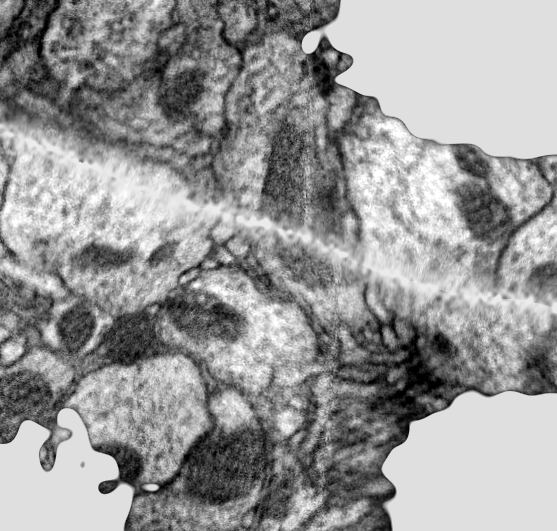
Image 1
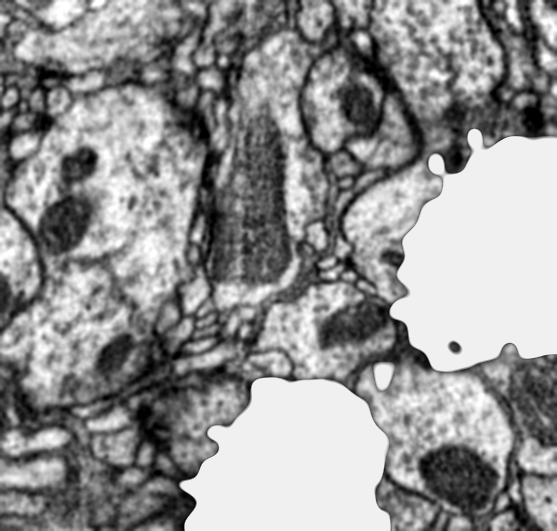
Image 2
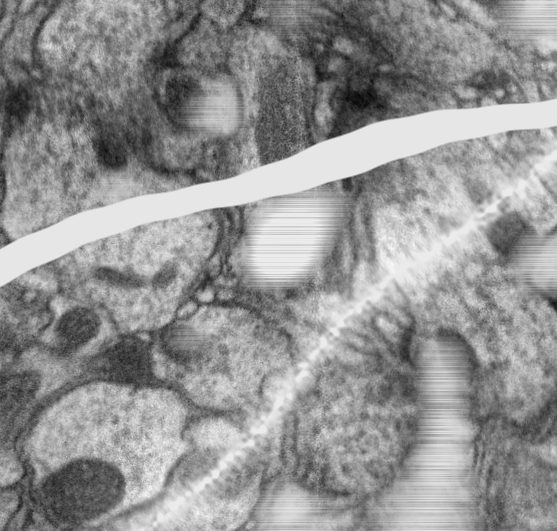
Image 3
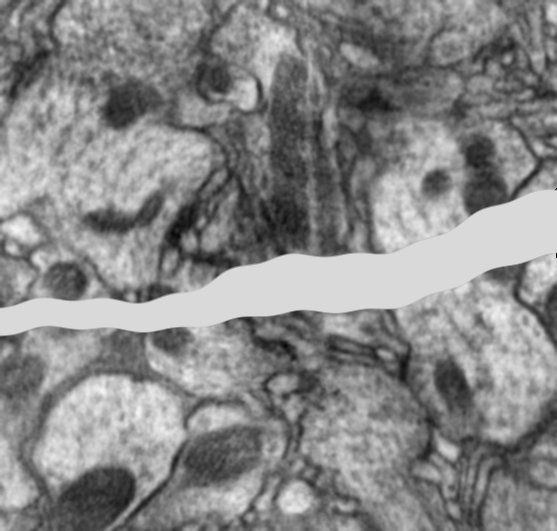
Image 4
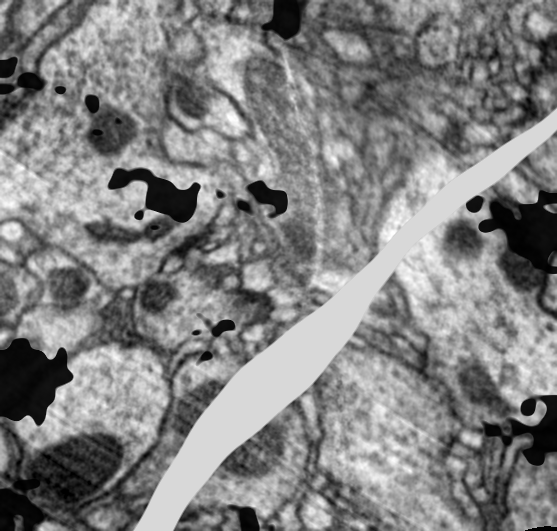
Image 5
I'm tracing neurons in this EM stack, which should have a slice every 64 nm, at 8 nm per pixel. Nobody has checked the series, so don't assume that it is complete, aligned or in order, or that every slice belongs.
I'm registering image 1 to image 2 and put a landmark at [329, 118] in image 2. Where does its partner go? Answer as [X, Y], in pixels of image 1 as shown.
[222, 98]

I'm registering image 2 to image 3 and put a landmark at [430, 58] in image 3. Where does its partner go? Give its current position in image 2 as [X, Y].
[117, 54]

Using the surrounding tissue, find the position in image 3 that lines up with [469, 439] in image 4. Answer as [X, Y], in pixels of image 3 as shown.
[484, 421]

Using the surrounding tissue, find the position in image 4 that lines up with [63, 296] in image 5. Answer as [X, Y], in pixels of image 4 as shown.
[64, 288]

